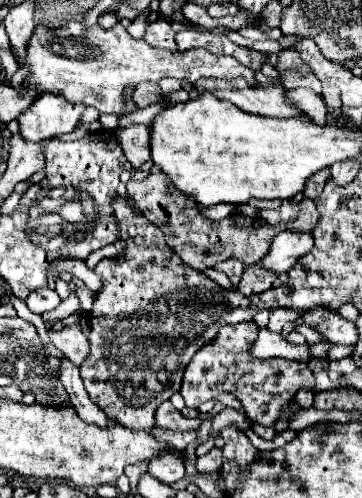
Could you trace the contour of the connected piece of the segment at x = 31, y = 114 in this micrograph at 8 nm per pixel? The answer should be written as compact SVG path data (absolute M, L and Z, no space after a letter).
M45 92L17 120L25 140L41 142L73 132L81 116L83 112L79 112L77 104L69 104L63 96Z

